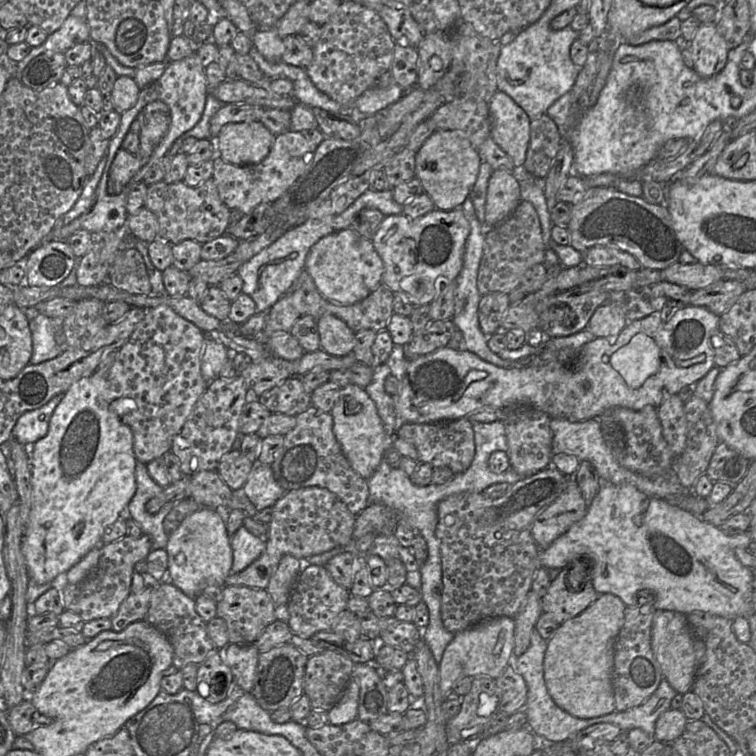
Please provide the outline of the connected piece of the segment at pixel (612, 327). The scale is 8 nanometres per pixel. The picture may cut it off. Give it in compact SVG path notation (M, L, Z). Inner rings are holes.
M606 303L594 311L585 329L596 338L612 338L618 335L626 324L622 310L614 304Z

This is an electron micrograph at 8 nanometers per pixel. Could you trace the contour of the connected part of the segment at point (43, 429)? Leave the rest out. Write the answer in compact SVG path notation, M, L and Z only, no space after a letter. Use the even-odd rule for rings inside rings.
M64 394L54 396L42 407L23 413L12 430L12 437L24 446L32 446L43 438L49 429L50 418Z

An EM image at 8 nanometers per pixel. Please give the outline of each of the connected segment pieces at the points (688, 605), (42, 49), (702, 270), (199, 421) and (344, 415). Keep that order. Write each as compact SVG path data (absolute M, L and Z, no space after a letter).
M600 479L599 491L589 505L585 516L580 521L573 524L567 532L558 537L547 549L539 551L538 559L540 567L558 570L568 568L570 564L579 560L587 561L590 565L589 580L597 594L615 595L622 600L626 607L643 606L639 605L639 596L641 592L645 592L645 594L650 593L654 596L654 607L656 611L675 611L684 615L688 615L694 611L702 611L734 620L737 617L748 618L755 613L752 600L752 593L754 591L752 587L754 579L753 574L751 569L742 565L735 556L736 548L740 547L748 549L751 542L752 540L748 533L728 536L720 529L720 527L707 523L702 518L693 516L691 513L670 504L665 499L647 496L633 485L615 485L609 482L602 482Z
M69 14L64 23L48 35L44 43L32 47L30 53L17 63L17 76L15 77L20 78L24 68L36 56L46 52L64 53L69 48L90 39L90 29L86 17L76 17Z
M674 263L661 270L662 281L677 284L690 291L705 288L722 280L724 267L715 265L703 265L701 263L682 264Z
M240 374L232 378L217 377L208 383L178 434L186 441L187 447L181 449L173 443L171 448L183 476L191 476L200 471L216 471L223 455L232 450L233 442L239 434L239 417L249 398L247 383Z
M350 384L340 389L339 399L330 412L333 418L333 433L352 469L363 479L369 479L388 450L394 437L385 433L374 402L361 387Z

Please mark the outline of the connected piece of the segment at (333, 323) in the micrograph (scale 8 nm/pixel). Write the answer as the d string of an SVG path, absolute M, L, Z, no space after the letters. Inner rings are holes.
M326 314L317 319L320 349L331 356L343 357L352 353L355 333L339 318Z

